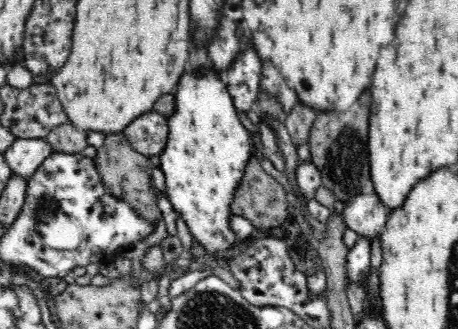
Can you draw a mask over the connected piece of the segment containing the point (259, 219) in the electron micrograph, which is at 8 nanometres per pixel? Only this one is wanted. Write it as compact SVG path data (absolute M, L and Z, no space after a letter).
M252 156L241 183L238 184L236 196L233 197L232 211L234 215L240 215L244 219L251 221L254 229L268 231L270 228L282 225L288 215L288 199L286 198L286 190L280 185L276 179L268 176L265 169L256 157Z

